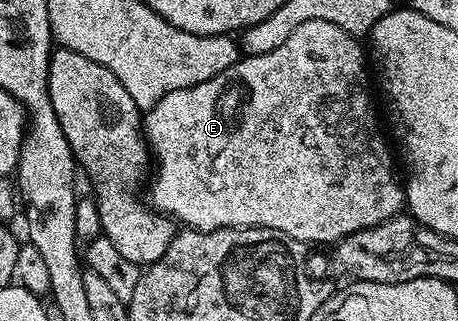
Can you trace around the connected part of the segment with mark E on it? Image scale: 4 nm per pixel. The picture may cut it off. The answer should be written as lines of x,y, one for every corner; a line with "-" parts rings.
304,21
304,25
296,25
296,29
292,29
288,38
277,49
272,49
272,53
239,58
224,73
208,81
188,89
172,89
172,93
160,97
160,101
156,101
156,105
149,108
144,115
146,141
156,164
153,172
154,184
150,187
151,200
149,199
153,210
169,215
186,229
215,231
225,227
263,227
276,229
307,245
333,245
360,229
375,227
385,219
393,219
403,210
404,187
399,180
398,183
394,180
394,159
390,156
390,147
386,144
381,129
378,128
378,115
374,112
374,103
370,100
369,89
366,88
368,59
367,56
366,59
362,56
362,47
358,43
361,42
355,36
340,29
340,25
332,25
332,21

